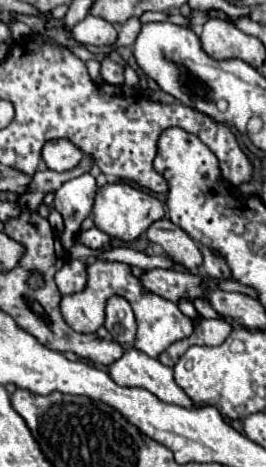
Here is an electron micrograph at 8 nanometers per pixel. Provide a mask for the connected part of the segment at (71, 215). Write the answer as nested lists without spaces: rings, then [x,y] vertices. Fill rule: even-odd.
[[[83,173],[81,177],[65,181],[55,191],[53,207],[61,213],[65,223],[65,229],[61,233],[63,249],[71,249],[71,245],[77,241],[81,223],[93,209],[95,193],[97,193],[97,183],[95,183],[95,177],[89,173]]]

